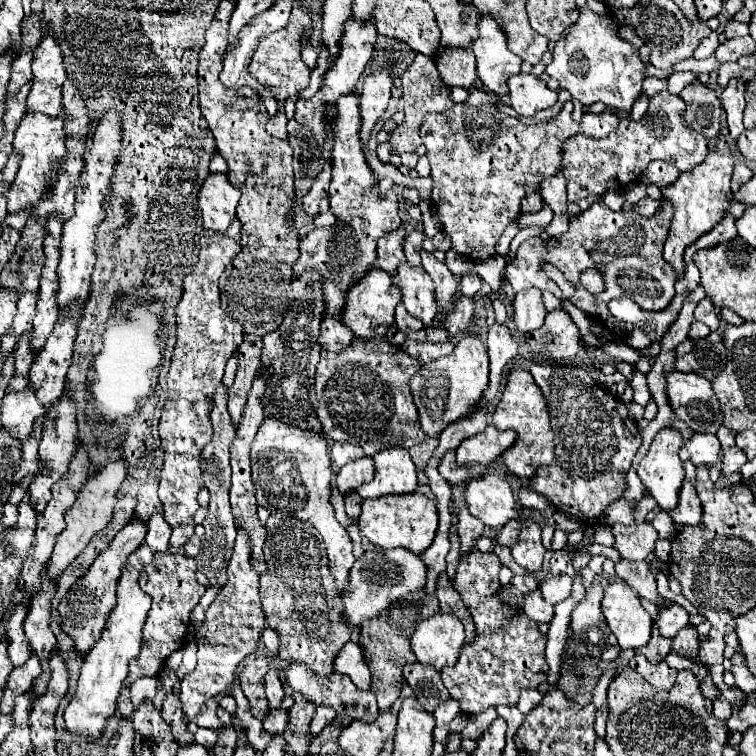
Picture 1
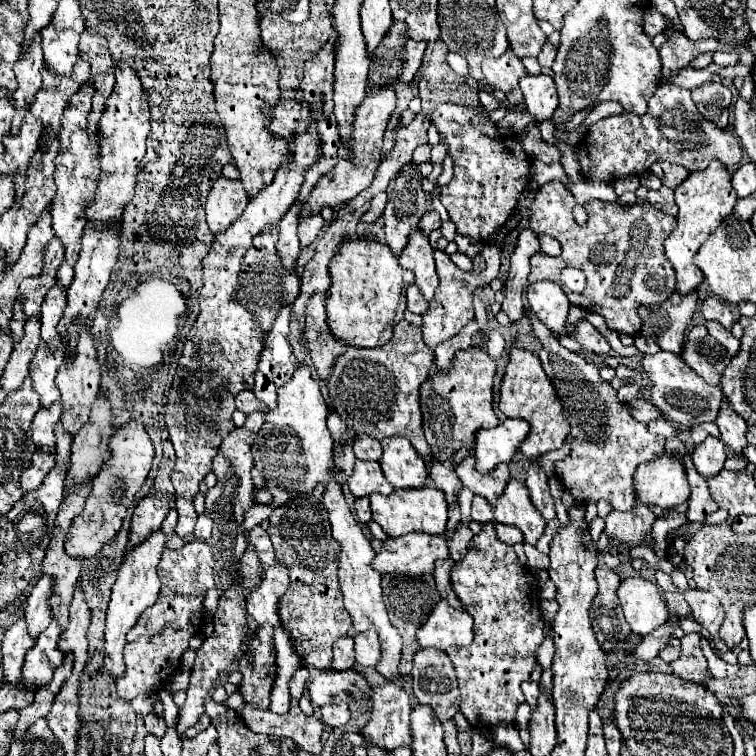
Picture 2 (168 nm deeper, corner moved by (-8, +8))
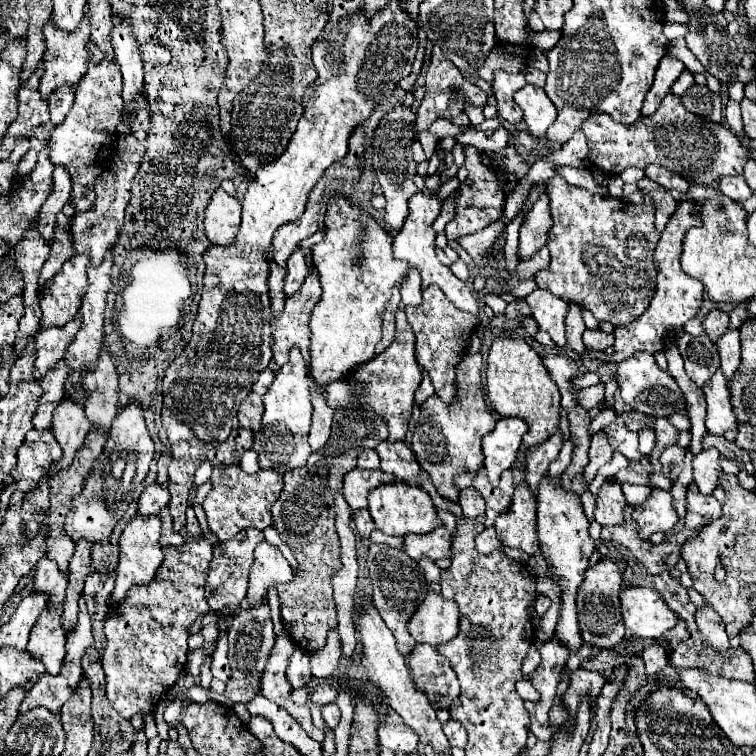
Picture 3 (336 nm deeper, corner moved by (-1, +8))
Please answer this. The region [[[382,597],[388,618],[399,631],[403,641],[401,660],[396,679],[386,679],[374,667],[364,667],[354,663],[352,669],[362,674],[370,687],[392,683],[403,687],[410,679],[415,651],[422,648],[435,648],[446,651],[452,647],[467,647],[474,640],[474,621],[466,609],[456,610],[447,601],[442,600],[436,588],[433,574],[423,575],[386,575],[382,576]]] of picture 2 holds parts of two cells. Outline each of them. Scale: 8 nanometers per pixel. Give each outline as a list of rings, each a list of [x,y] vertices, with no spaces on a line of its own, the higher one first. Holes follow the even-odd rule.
[[[433,574],[423,575],[386,575],[382,576],[382,597],[385,607],[387,609],[388,618],[393,627],[399,631],[403,641],[401,660],[398,666],[398,676],[396,679],[386,679],[381,673],[378,673],[374,667],[364,667],[359,663],[354,663],[352,669],[362,674],[364,680],[370,687],[392,683],[393,685],[400,685],[403,687],[410,679],[413,666],[413,656],[415,651],[422,649],[418,645],[416,632],[419,627],[429,618],[437,603],[442,600],[439,591],[436,588],[436,582]]]
[[[440,600],[433,612],[416,632],[418,645],[446,651],[452,647],[467,647],[474,640],[474,621],[466,609],[456,610]]]

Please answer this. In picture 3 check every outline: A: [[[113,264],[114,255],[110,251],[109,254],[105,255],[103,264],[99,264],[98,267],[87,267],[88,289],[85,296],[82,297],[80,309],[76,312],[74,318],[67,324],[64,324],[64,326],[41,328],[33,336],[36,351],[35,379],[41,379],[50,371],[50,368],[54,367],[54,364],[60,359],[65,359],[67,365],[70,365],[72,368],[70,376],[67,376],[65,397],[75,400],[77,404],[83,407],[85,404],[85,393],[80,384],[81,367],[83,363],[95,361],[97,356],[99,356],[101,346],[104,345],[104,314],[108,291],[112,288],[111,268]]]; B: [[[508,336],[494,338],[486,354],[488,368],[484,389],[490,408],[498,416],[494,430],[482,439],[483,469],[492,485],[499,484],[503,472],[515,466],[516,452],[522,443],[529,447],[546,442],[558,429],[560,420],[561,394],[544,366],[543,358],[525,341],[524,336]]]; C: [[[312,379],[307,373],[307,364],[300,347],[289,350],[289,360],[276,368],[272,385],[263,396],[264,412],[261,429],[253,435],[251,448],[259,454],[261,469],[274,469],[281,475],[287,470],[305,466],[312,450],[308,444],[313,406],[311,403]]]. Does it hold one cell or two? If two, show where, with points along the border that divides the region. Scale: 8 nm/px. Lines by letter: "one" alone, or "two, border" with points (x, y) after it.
A: two, border (80, 309), (81, 323), (75, 336), (65, 349), (63, 358)
B: two, border (498, 417), (517, 417), (521, 419), (527, 426), (522, 437), (523, 442)
C: one

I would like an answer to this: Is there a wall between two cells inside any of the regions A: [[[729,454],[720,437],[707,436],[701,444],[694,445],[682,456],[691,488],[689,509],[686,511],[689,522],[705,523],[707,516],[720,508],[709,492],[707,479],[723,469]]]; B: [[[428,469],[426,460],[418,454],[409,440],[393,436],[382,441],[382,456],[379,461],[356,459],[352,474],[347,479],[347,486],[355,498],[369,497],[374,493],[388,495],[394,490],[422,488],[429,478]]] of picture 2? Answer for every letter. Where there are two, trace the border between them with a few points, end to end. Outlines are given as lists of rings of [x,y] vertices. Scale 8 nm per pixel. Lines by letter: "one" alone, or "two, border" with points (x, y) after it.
A: two, border (690, 452), (692, 464), (706, 479)
B: two, border (379, 461), (382, 474), (394, 489)

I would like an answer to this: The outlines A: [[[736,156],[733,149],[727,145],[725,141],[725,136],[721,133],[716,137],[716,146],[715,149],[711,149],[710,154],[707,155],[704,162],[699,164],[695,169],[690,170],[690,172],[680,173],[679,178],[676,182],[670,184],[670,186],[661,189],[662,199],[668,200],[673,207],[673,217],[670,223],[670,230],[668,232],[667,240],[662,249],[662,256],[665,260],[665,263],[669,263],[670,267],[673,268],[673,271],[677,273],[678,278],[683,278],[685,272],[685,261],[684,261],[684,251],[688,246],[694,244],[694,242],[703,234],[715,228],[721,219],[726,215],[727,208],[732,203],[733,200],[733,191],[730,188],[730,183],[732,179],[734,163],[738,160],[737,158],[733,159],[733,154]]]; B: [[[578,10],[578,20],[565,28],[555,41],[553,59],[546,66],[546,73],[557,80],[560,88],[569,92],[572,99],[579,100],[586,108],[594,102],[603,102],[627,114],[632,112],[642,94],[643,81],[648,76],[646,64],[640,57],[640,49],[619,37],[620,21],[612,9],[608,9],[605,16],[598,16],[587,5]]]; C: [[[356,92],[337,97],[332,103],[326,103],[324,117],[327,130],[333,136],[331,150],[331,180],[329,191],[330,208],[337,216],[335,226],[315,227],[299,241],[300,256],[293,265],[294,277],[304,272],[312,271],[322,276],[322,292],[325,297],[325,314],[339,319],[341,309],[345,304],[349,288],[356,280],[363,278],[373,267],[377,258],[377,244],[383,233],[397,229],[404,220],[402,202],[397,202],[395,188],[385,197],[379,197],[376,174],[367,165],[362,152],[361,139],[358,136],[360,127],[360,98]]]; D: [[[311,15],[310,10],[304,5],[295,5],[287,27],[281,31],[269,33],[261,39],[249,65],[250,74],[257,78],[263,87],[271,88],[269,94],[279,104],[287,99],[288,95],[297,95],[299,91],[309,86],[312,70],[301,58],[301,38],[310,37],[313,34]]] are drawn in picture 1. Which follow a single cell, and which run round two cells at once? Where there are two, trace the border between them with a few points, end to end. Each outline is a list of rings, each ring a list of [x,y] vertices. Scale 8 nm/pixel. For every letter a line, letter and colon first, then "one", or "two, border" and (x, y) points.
A: one
B: one
C: one
D: one

